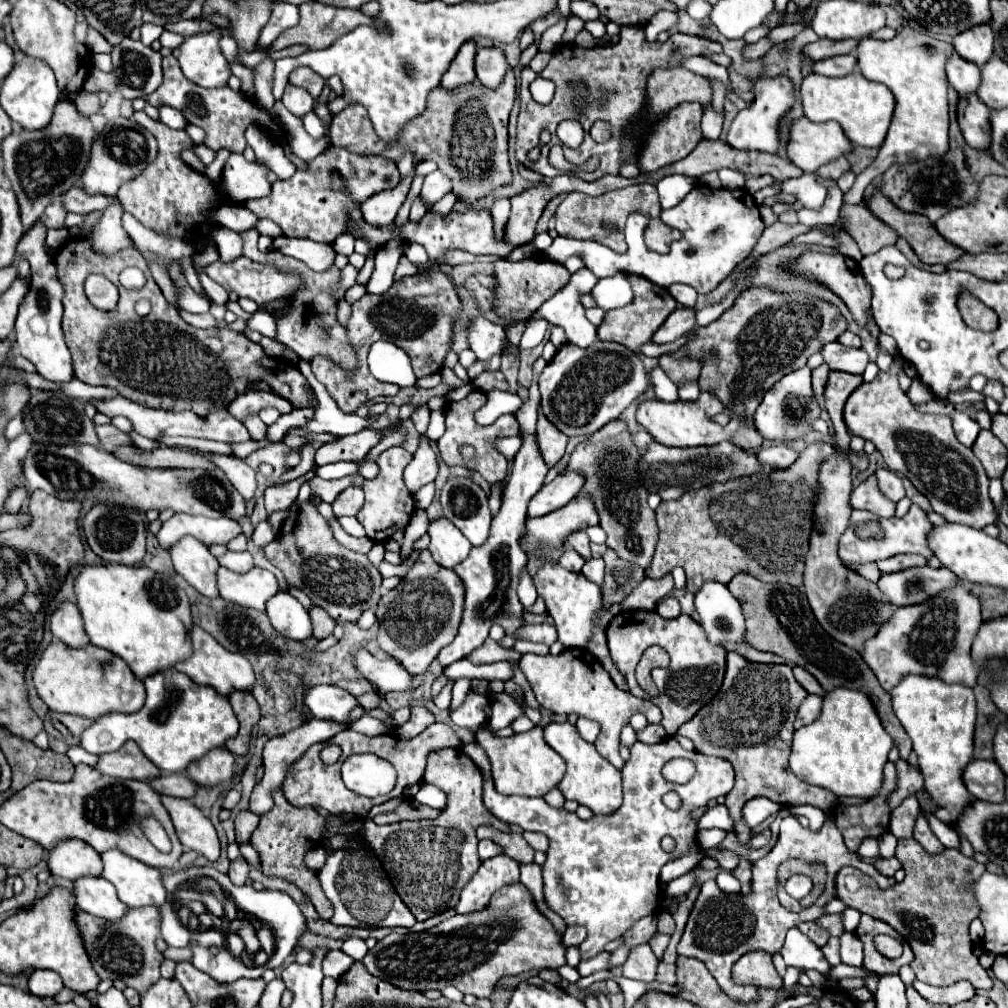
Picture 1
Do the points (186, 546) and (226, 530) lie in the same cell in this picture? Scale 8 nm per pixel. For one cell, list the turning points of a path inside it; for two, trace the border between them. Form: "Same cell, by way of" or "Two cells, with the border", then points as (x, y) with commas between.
Two cells, with the border (169, 550), (173, 545), (177, 544), (181, 537), (186, 536), (196, 537), (209, 548)

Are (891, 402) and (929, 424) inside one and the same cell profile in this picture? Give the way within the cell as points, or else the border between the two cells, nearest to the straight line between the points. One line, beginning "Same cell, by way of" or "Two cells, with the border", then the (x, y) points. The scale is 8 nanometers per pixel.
Same cell, by way of (906, 420)

